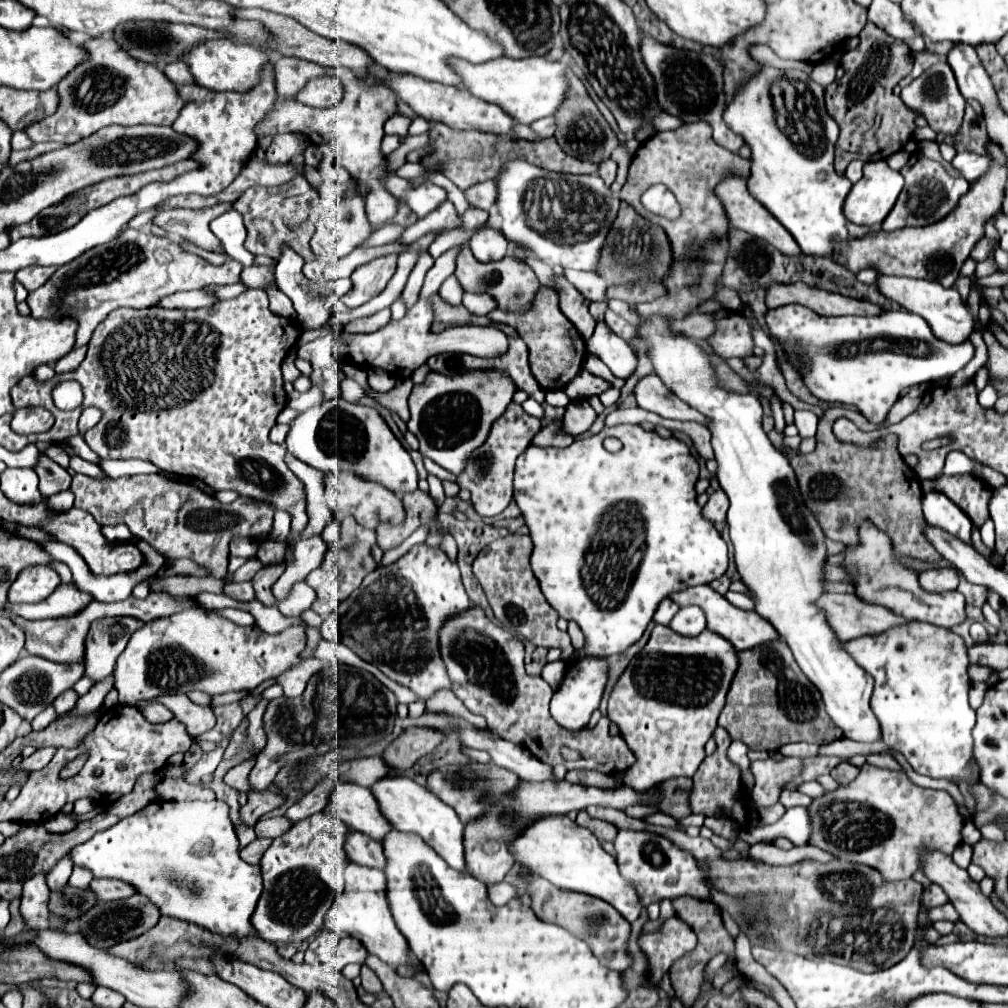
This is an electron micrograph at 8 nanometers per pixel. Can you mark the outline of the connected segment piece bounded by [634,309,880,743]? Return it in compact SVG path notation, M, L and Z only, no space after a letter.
M634 309L634 313L640 319L640 325L636 325L636 337L648 343L648 359L652 361L654 373L678 399L682 399L684 403L688 403L690 407L694 407L708 419L706 427L712 433L714 459L718 461L716 477L720 481L720 487L730 499L726 521L728 521L730 539L734 545L734 563L742 577L742 583L748 587L748 593L754 599L754 611L762 619L768 619L768 623L788 643L798 667L822 693L826 713L836 723L836 727L844 731L844 737L854 739L854 741L864 741L864 743L878 741L880 723L870 709L874 679L848 655L846 649L842 649L842 641L830 627L824 609L818 607L818 599L826 593L826 587L824 587L826 535L820 529L816 515L806 507L798 489L796 473L790 467L786 455L780 453L770 443L768 435L762 429L762 405L758 397L726 391L716 377L716 367L712 365L710 355L692 337L670 331L672 319L668 315L662 315L662 313L642 315L638 309Z

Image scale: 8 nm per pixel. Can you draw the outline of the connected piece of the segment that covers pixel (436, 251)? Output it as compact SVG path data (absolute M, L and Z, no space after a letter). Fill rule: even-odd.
M486 223L484 225L477 226L476 228L471 230L458 228L443 233L442 235L439 235L440 237L437 237L435 241L430 245L428 252L434 259L436 259L448 249L464 243L468 243L472 235L474 235L474 233L478 231L478 229L484 227L489 227L489 225Z

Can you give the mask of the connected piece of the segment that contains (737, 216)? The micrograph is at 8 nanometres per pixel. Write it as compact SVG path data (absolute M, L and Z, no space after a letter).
M732 177L732 179L724 179L724 183L720 183L720 187L716 187L716 195L720 195L720 201L724 203L724 209L728 211L728 217L732 217L732 227L736 229L742 229L758 239L764 239L766 243L774 245L782 255L788 255L788 257L794 257L794 255L802 255L798 243L794 241L794 237L780 225L780 221L768 211L762 207L760 201L756 201L748 187L746 187L746 179L738 179L738 177Z

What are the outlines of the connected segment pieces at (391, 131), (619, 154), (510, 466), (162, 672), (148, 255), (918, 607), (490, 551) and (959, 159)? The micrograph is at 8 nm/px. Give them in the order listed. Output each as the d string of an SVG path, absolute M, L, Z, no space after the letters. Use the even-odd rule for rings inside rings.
M392 115L386 125L384 125L384 131L386 135L398 135L398 137L406 137L408 133L408 125L410 125L410 119L404 117L404 115Z
M620 143L620 147L616 147L616 151L612 153L612 159L616 159L616 163L618 163L618 167L620 167L616 179L624 183L626 173L628 173L628 167L630 167L630 161L632 161L632 157L630 157L630 153L628 153L628 149L626 149L626 143Z
M510 403L508 411L500 419L496 419L496 423L492 425L486 443L472 453L472 457L468 459L468 465L456 477L456 483L460 489L470 491L470 501L478 515L494 517L494 515L500 515L510 505L514 497L512 475L514 475L516 457L530 445L532 437L540 431L540 427L542 427L540 419L530 417L528 413L524 413L520 405Z
M192 607L180 615L154 619L130 637L116 661L118 699L124 705L136 705L142 699L194 689L208 695L248 691L296 665L304 645L304 627L268 635L258 625L240 627L218 615L208 615L204 607Z
M124 229L114 241L92 247L90 251L86 251L84 255L80 255L68 265L58 267L56 277L48 279L42 287L32 291L26 303L32 309L32 317L36 319L50 319L54 315L56 317L74 315L78 321L74 347L86 345L96 325L104 321L112 309L118 307L142 309L154 305L160 297L172 295L176 291L202 289L204 285L210 283L218 283L218 285L238 283L242 271L240 263L236 263L234 259L216 267L198 255L186 253L176 241L168 237L156 237L152 233L144 233L138 229ZM70 277L72 277L72 287L70 287ZM46 293L52 293L52 303L46 303Z
M872 523L860 525L860 545L846 549L846 559L842 567L856 577L856 595L868 603L880 603L888 607L890 611L896 611L898 615L904 615L906 619L926 621L938 627L954 627L956 615L964 613L964 595L958 591L946 591L946 593L926 593L918 585L918 575L892 555L892 543L890 539Z
M520 533L506 535L490 543L478 553L472 565L472 571L478 583L482 585L496 619L502 623L506 631L510 631L512 635L524 637L536 647L546 647L546 649L556 647L562 651L562 661L566 661L574 653L574 647L570 645L568 633L562 633L556 627L558 615L556 611L552 611L552 607L544 599L538 587L538 581L532 575L532 569L528 563L530 553L532 553L532 539L528 535L520 535Z
M960 151L952 159L952 165L962 173L964 179L976 181L990 171L992 159L988 155L978 155L978 153L972 153L972 151Z

